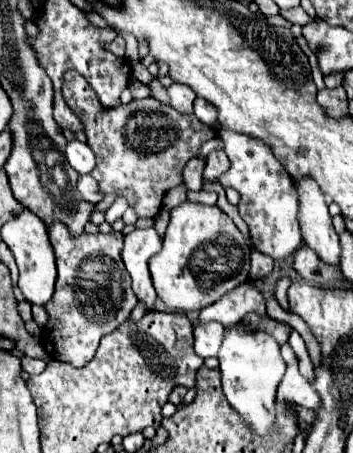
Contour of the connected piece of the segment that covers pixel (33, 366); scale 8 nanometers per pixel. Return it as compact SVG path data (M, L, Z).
M24 356L24 358L22 358L22 368L24 368L24 372L28 372L30 376L34 376L34 374L42 374L44 368L46 368L46 364L44 364L44 360L36 360L36 358Z

